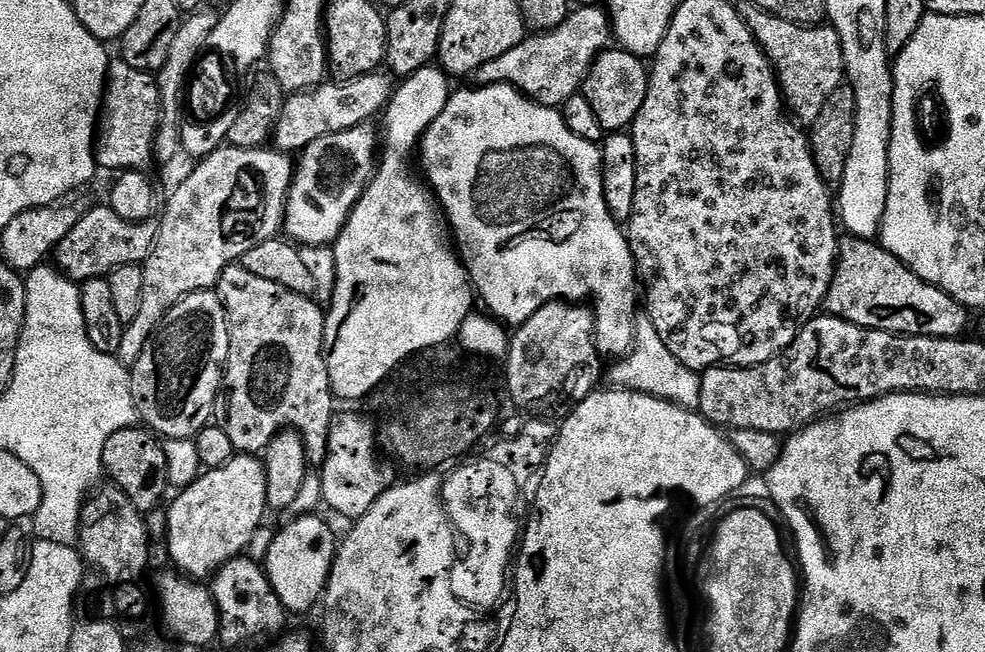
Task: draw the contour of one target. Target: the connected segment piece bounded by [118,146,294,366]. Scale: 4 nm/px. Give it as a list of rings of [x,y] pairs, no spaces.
[[[221,146],[217,152],[203,157],[200,164],[176,189],[164,208],[164,217],[158,220],[156,245],[151,254],[144,259],[144,285],[142,302],[138,305],[138,314],[127,321],[120,339],[118,359],[121,364],[131,366],[138,362],[142,346],[150,334],[162,322],[162,318],[172,307],[189,296],[191,292],[215,289],[220,275],[232,264],[243,261],[244,256],[254,246],[267,240],[277,239],[284,226],[284,208],[288,204],[288,192],[292,189],[294,160],[287,152],[272,146],[258,148],[234,148]]]

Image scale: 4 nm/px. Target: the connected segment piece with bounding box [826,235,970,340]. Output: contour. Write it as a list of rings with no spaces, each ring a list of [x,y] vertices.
[[[845,235],[840,241],[840,251],[836,257],[836,273],[828,291],[826,312],[839,320],[849,320],[863,328],[873,328],[883,332],[899,332],[906,336],[941,336],[947,340],[963,337],[968,328],[969,309],[957,304],[956,299],[946,295],[922,278],[918,278],[894,254],[884,249],[876,240],[859,240],[856,236]]]

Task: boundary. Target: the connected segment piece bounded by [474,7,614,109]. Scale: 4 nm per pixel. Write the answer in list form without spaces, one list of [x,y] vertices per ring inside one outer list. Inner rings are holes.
[[[576,8],[569,11],[566,22],[549,32],[529,35],[502,58],[486,62],[474,73],[477,85],[510,84],[547,108],[559,109],[572,95],[581,91],[584,77],[596,57],[609,47],[614,33],[607,11],[600,8]]]

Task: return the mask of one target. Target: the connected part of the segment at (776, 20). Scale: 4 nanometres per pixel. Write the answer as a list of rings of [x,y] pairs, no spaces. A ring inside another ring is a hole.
[[[756,4],[739,5],[740,17],[760,43],[772,64],[787,111],[801,125],[811,126],[822,111],[826,98],[845,83],[844,59],[838,34],[830,26],[804,27],[783,15],[775,16]]]

